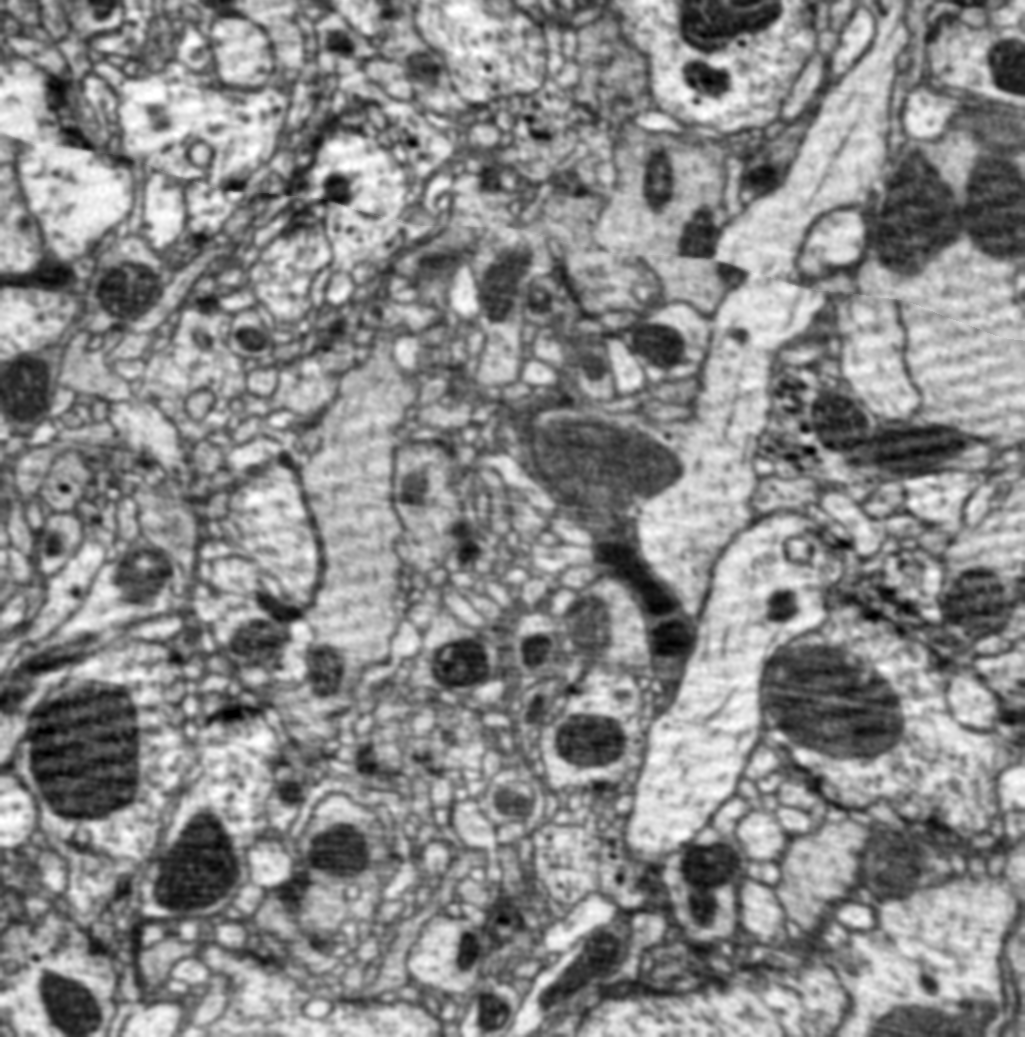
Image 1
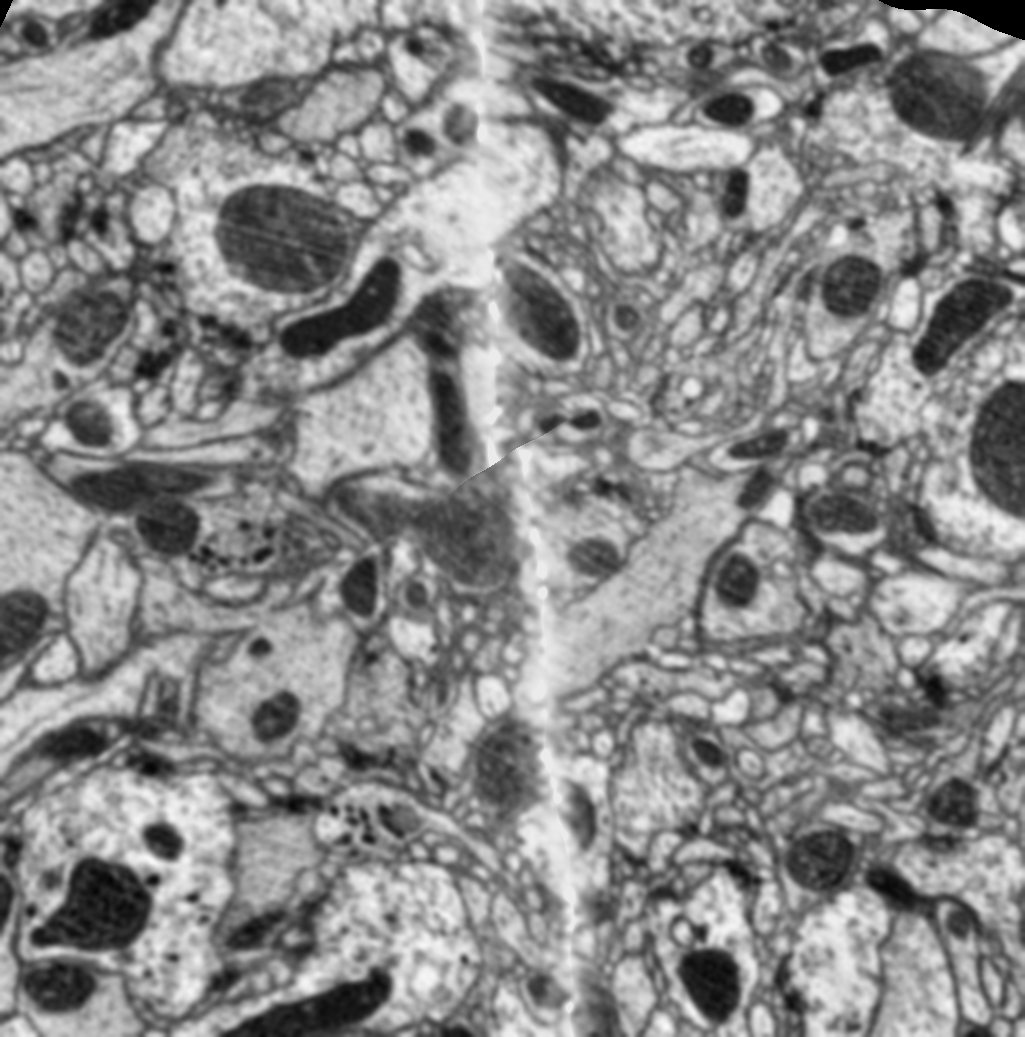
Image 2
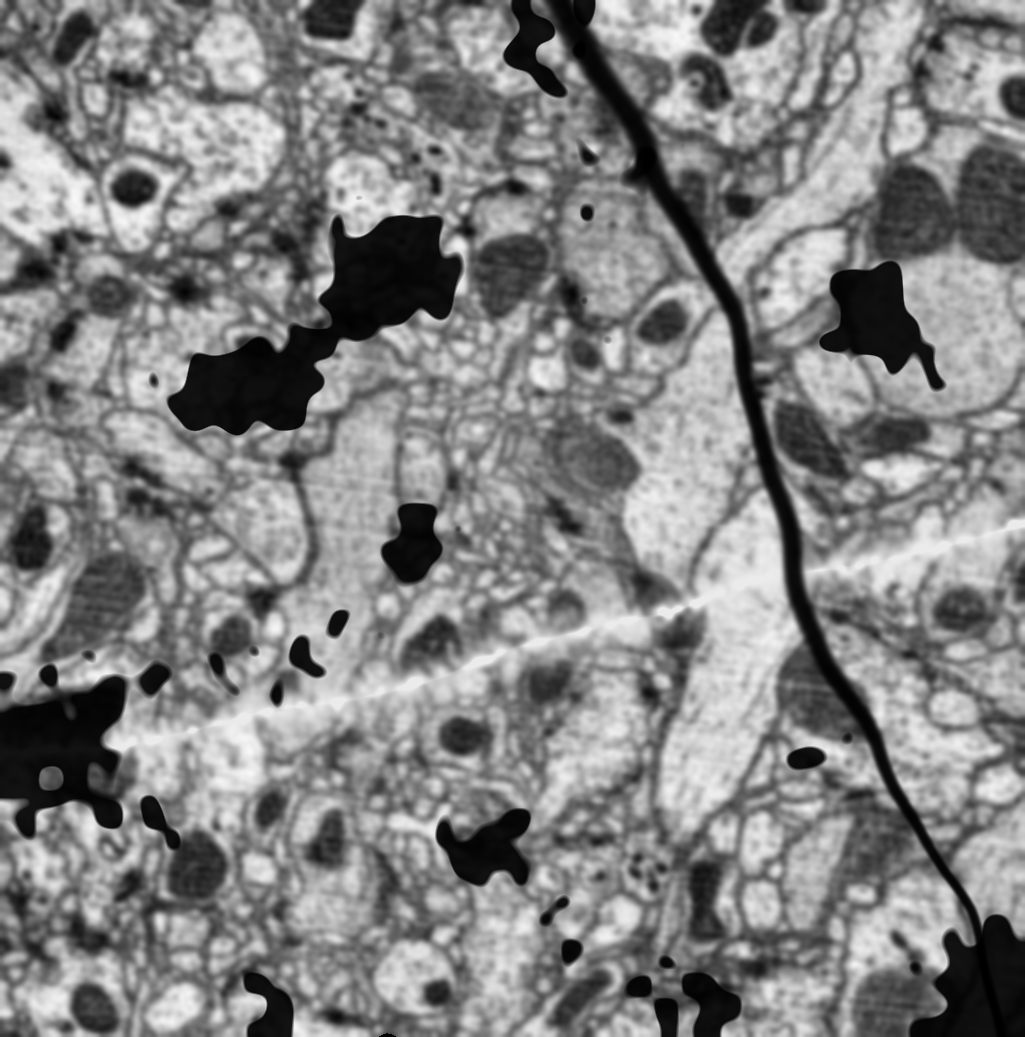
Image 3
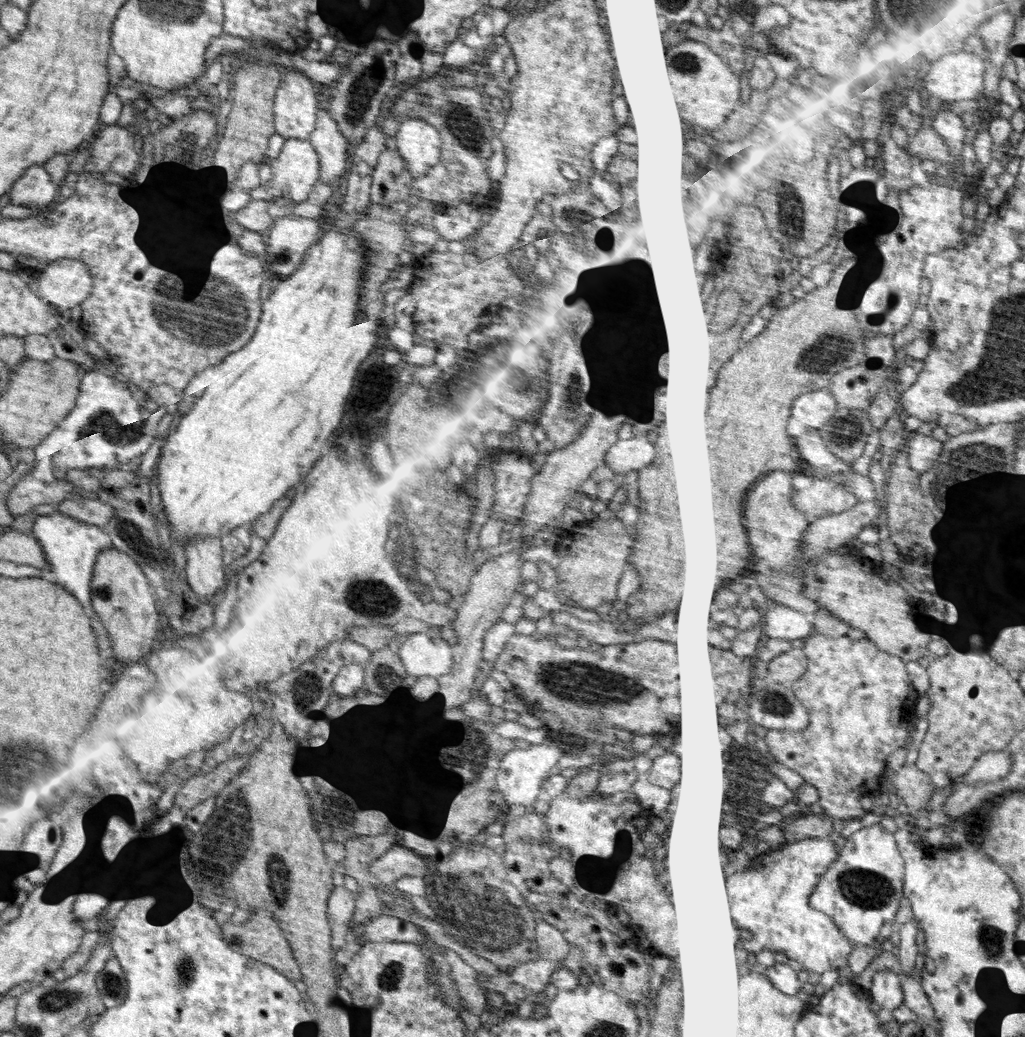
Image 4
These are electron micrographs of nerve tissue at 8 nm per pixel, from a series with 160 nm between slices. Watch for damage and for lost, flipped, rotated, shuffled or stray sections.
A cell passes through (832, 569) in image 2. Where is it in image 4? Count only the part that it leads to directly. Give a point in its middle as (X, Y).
(828, 495)

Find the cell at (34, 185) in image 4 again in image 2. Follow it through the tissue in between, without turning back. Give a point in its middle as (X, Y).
(127, 144)

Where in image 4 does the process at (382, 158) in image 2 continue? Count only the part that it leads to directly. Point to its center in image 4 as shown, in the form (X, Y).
(297, 168)

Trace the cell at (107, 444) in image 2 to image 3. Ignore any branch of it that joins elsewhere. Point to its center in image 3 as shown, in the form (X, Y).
(899, 473)

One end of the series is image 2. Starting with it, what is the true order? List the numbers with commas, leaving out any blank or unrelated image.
2, 1, 3, 4

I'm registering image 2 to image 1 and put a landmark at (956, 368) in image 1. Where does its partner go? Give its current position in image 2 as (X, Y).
(31, 541)

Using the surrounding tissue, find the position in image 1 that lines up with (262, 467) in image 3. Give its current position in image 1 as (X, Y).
(264, 467)

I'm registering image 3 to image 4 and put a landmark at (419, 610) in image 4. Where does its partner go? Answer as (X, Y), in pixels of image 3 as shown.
(562, 408)

